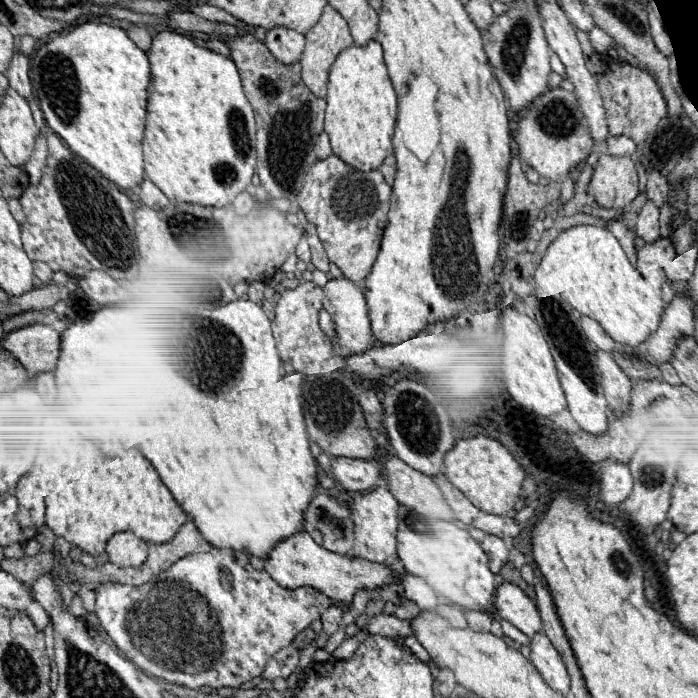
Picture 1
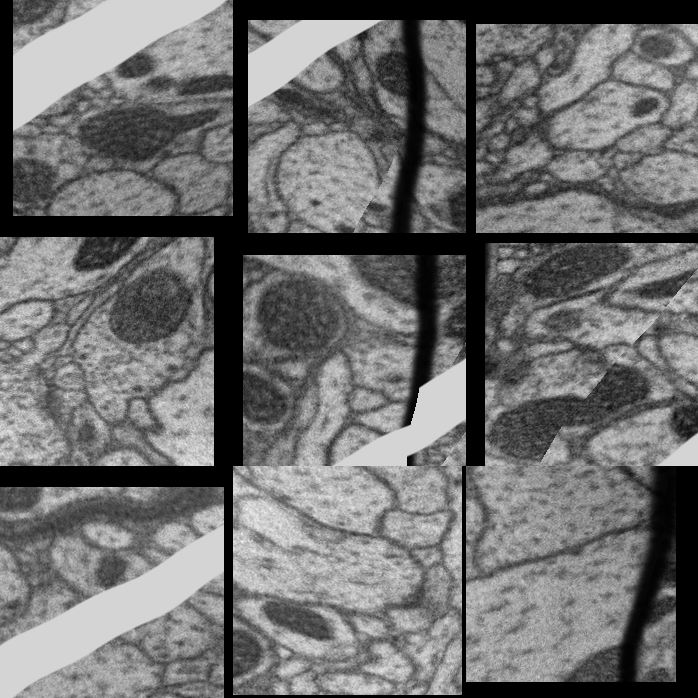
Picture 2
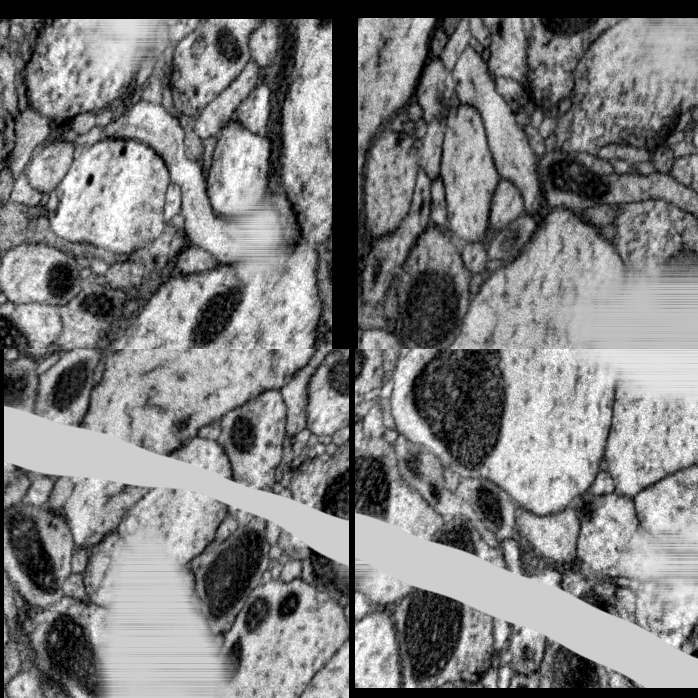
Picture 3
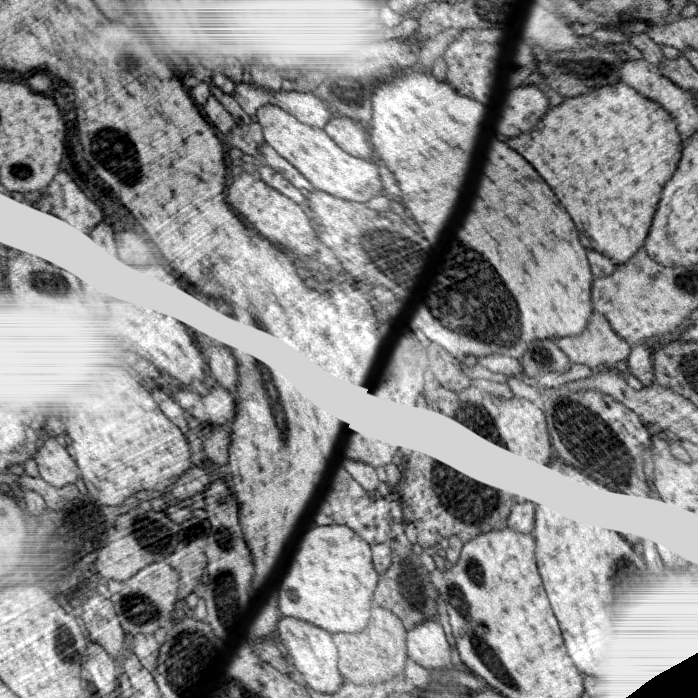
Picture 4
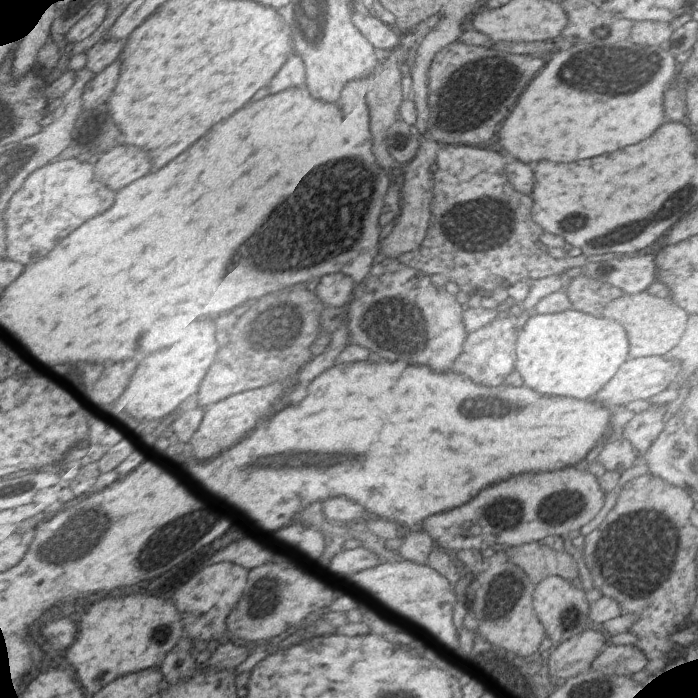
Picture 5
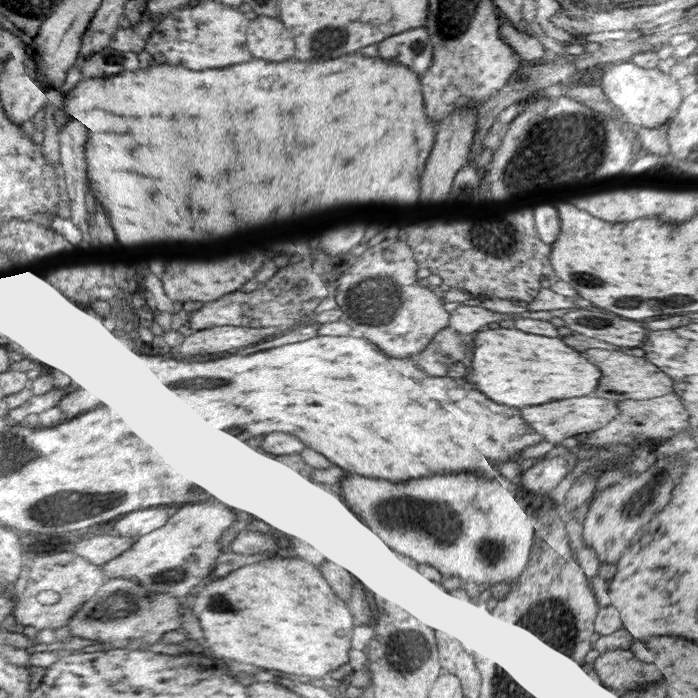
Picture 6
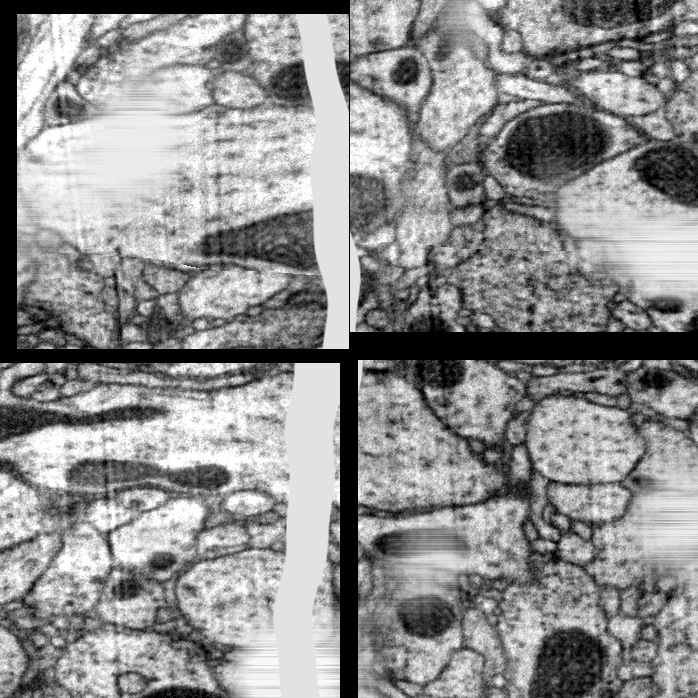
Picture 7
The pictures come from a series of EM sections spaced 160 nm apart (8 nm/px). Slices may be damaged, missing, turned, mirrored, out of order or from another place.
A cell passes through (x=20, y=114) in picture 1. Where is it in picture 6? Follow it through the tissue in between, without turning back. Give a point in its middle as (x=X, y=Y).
(x=646, y=96)

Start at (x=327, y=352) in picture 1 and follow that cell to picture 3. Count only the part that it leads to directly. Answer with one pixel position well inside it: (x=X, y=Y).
(x=344, y=389)

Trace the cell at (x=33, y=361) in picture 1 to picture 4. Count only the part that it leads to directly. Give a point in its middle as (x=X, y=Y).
(x=601, y=344)

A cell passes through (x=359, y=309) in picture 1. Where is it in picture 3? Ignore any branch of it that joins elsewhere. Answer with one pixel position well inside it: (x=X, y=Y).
(x=294, y=394)

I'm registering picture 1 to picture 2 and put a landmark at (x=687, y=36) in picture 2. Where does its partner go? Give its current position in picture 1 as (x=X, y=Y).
(x=314, y=503)

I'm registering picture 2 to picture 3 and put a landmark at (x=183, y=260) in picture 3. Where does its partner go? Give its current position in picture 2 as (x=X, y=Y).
(x=365, y=104)

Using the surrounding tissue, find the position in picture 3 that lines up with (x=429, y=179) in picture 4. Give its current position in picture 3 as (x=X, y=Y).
(x=529, y=276)

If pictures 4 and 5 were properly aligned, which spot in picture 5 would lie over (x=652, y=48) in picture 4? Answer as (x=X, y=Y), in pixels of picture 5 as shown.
(x=82, y=65)

